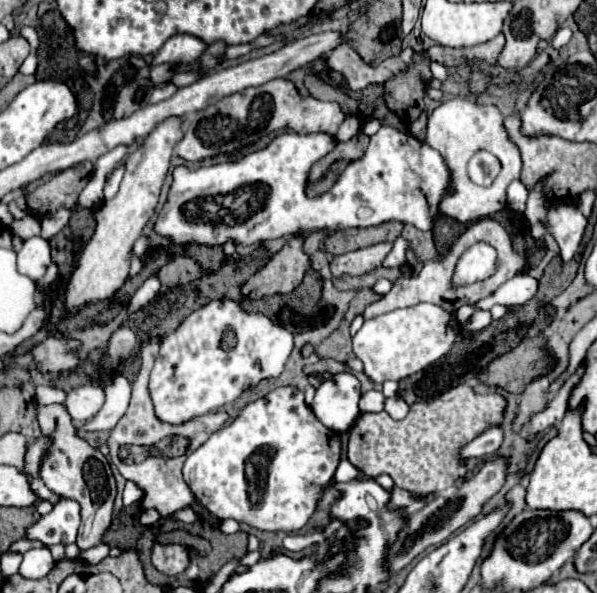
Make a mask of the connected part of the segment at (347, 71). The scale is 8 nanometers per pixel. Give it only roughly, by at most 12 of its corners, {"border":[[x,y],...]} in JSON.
{"border":[[342,39],[326,65],[348,79],[352,91],[386,83],[412,65],[412,49],[366,65]]}

